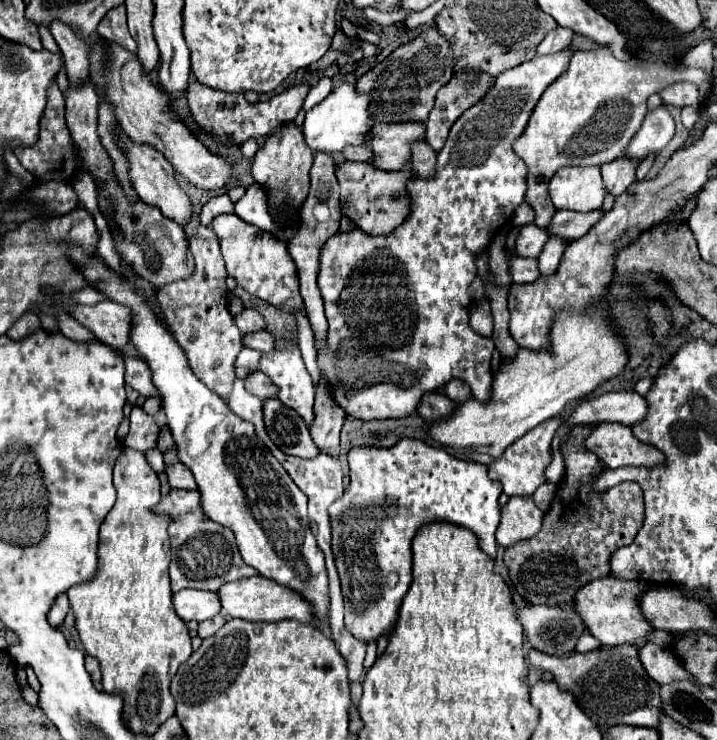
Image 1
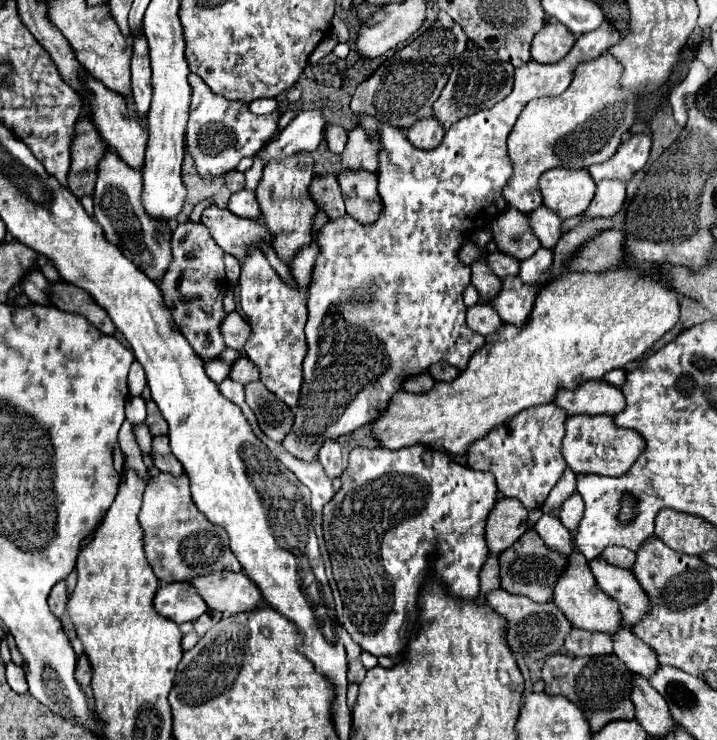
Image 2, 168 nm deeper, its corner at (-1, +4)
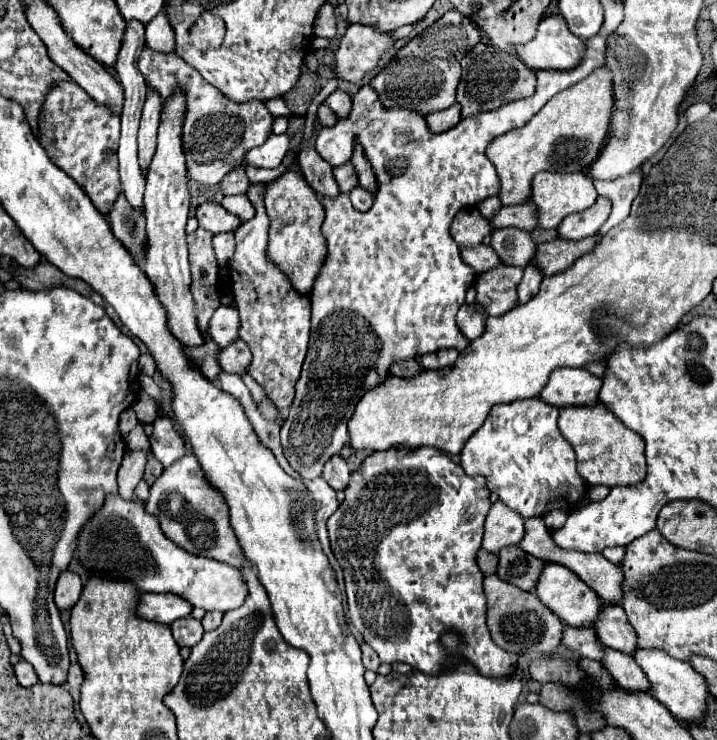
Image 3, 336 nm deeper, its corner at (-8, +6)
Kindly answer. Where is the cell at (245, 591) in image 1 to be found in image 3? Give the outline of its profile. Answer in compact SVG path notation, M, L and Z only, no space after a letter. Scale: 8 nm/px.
M118 493L106 495L104 505L84 523L76 539L72 565L90 575L130 583L142 593L174 593L192 607L202 607L204 611L226 613L240 607L248 595L236 567L178 549L176 543L170 543L170 539L162 535L158 517L146 511L144 501L122 499Z

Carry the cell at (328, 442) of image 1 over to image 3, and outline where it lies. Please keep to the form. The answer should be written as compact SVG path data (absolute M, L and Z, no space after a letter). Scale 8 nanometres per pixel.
M334 455L334 457L324 465L322 477L328 481L328 485L330 485L334 491L346 489L346 487L348 487L348 479L350 479L348 463L346 463L340 455Z

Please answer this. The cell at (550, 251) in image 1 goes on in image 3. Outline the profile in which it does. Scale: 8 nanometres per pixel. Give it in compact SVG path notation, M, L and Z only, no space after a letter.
M526 265L524 267L524 277L522 277L520 285L518 285L518 305L530 301L538 293L540 281L542 281L542 273L536 267Z

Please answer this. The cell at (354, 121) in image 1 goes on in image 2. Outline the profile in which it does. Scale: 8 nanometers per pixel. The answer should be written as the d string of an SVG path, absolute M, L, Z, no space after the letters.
M305 109L301 111L275 141L259 151L263 161L283 159L293 153L311 153L319 147L325 137L325 115L321 109Z

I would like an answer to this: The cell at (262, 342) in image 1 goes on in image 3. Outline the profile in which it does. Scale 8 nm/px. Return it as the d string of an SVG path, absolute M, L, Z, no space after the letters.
M220 305L210 319L210 335L218 347L226 347L238 339L238 311L232 305Z

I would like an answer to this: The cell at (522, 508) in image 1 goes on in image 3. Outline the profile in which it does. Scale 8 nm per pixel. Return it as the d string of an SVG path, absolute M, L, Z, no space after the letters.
M496 501L484 521L484 539L482 549L498 553L502 547L518 545L524 535L524 519L506 507L502 501Z

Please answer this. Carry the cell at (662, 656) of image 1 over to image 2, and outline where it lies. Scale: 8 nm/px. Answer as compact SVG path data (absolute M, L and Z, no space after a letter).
M619 629L615 633L615 655L635 673L643 675L643 677L651 677L651 673L655 669L659 669L659 659L655 657L655 651L639 641L639 637L635 637L629 629Z

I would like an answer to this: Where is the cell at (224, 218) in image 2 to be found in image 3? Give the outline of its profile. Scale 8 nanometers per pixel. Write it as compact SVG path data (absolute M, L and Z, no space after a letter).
M206 201L196 211L198 225L210 233L224 233L224 231L236 231L242 221L236 215L230 215L220 203Z

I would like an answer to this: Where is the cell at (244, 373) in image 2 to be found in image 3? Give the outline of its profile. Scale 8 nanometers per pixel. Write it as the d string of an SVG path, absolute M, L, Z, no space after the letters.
M236 339L218 353L218 365L226 373L244 373L248 363L250 363L250 349L242 339Z

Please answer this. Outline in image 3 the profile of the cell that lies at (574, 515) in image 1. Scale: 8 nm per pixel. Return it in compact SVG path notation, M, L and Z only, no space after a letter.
M510 545L510 547L504 547L498 553L496 575L502 581L512 583L512 585L516 585L524 591L534 591L534 585L538 581L538 575L542 571L542 567L544 567L542 561L524 553L518 545Z

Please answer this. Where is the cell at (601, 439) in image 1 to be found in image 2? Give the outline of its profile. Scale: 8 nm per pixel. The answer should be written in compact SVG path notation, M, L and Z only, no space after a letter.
M575 415L567 419L565 429L567 433L563 437L563 457L575 473L619 477L629 471L629 467L645 449L645 441L637 431L617 427L609 415Z

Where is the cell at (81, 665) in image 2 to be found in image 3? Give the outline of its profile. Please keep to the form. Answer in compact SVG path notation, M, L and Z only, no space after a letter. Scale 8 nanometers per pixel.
M72 663L70 669L68 669L68 679L66 679L66 687L72 695L76 695L80 691L80 685L82 685L82 669L78 663Z

